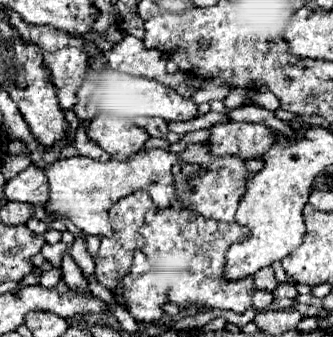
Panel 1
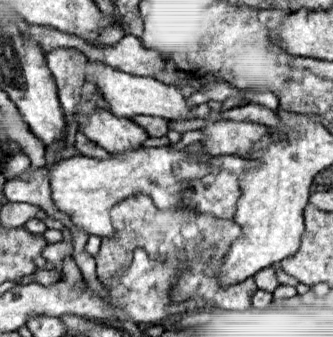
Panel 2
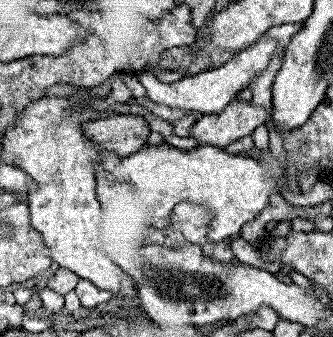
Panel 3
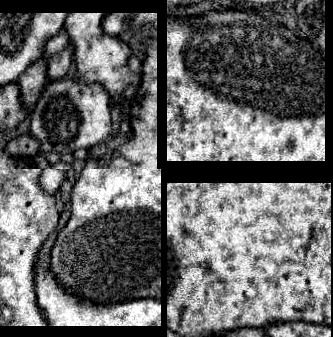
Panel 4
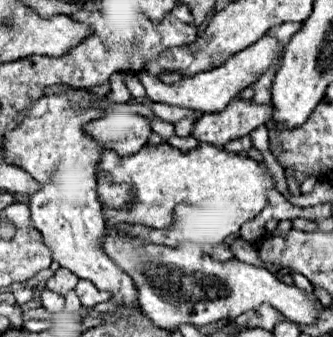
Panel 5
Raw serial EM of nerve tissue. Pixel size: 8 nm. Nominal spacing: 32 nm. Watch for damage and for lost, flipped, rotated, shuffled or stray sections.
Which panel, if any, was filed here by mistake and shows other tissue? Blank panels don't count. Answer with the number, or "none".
4

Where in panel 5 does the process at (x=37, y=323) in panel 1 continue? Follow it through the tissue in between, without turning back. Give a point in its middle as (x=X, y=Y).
(x=286, y=333)

